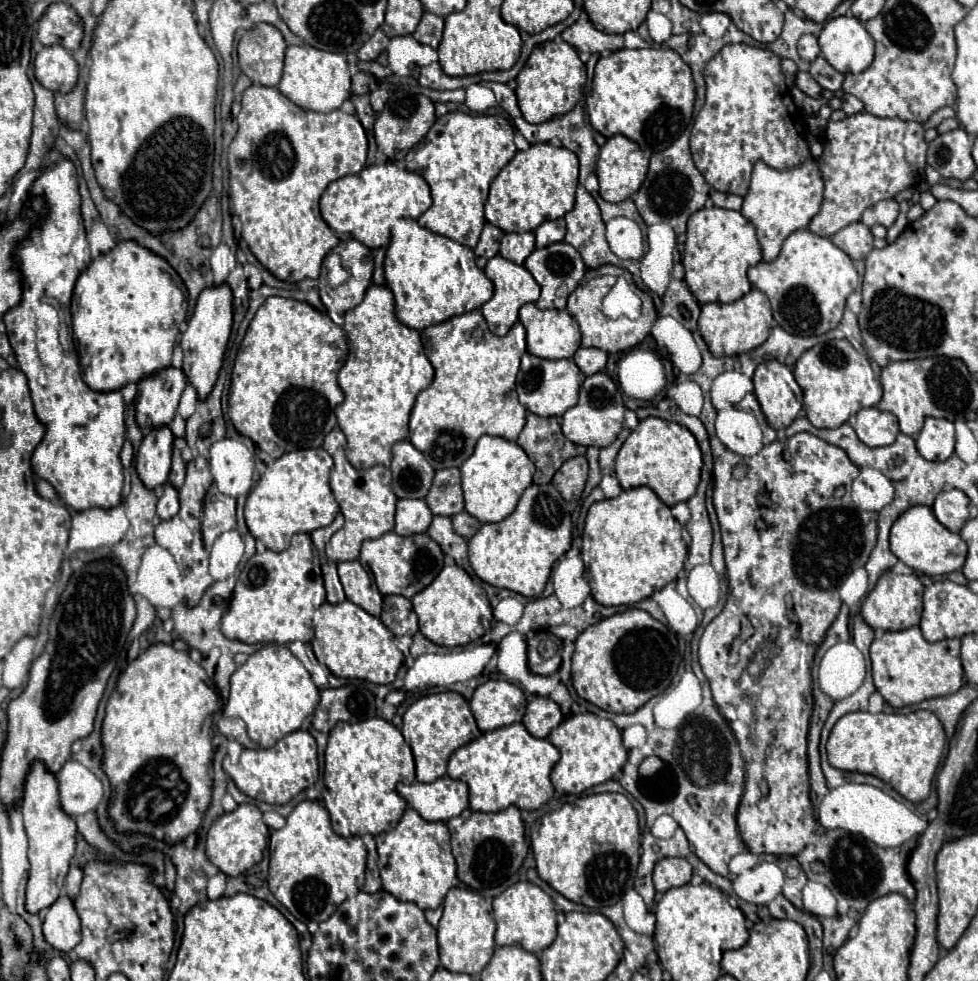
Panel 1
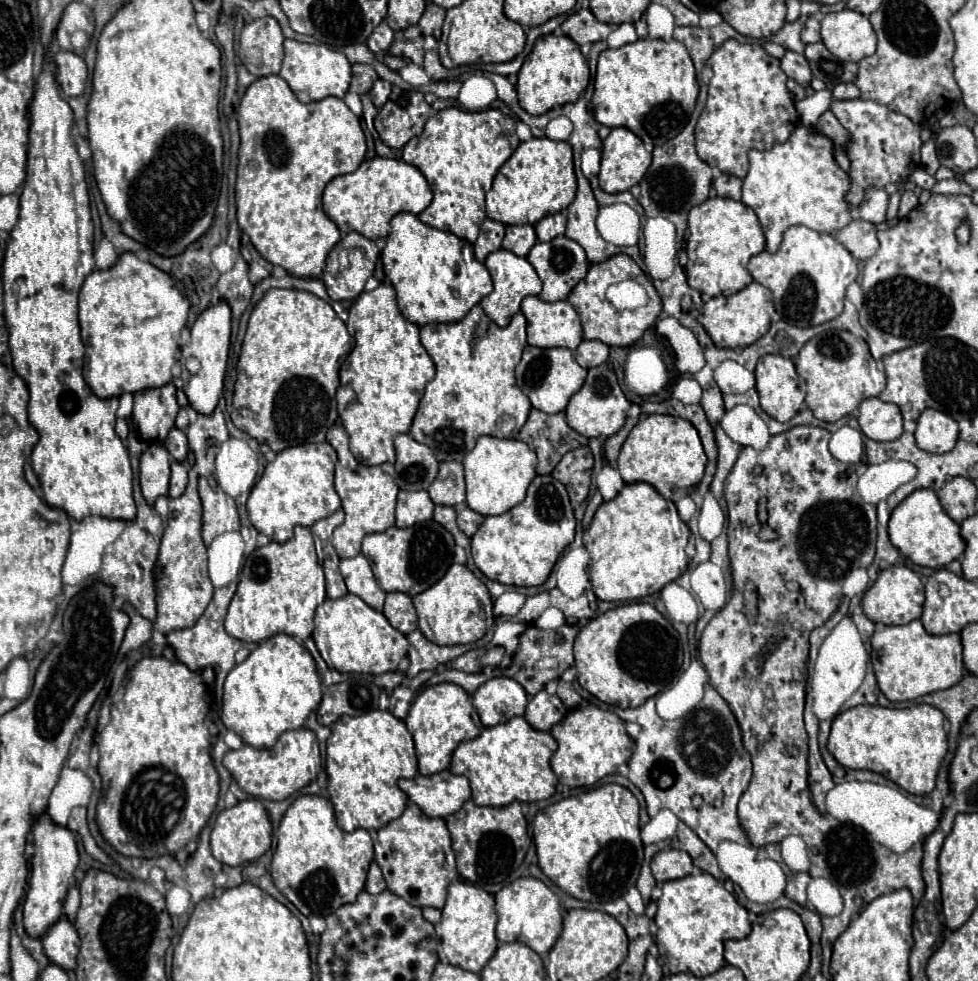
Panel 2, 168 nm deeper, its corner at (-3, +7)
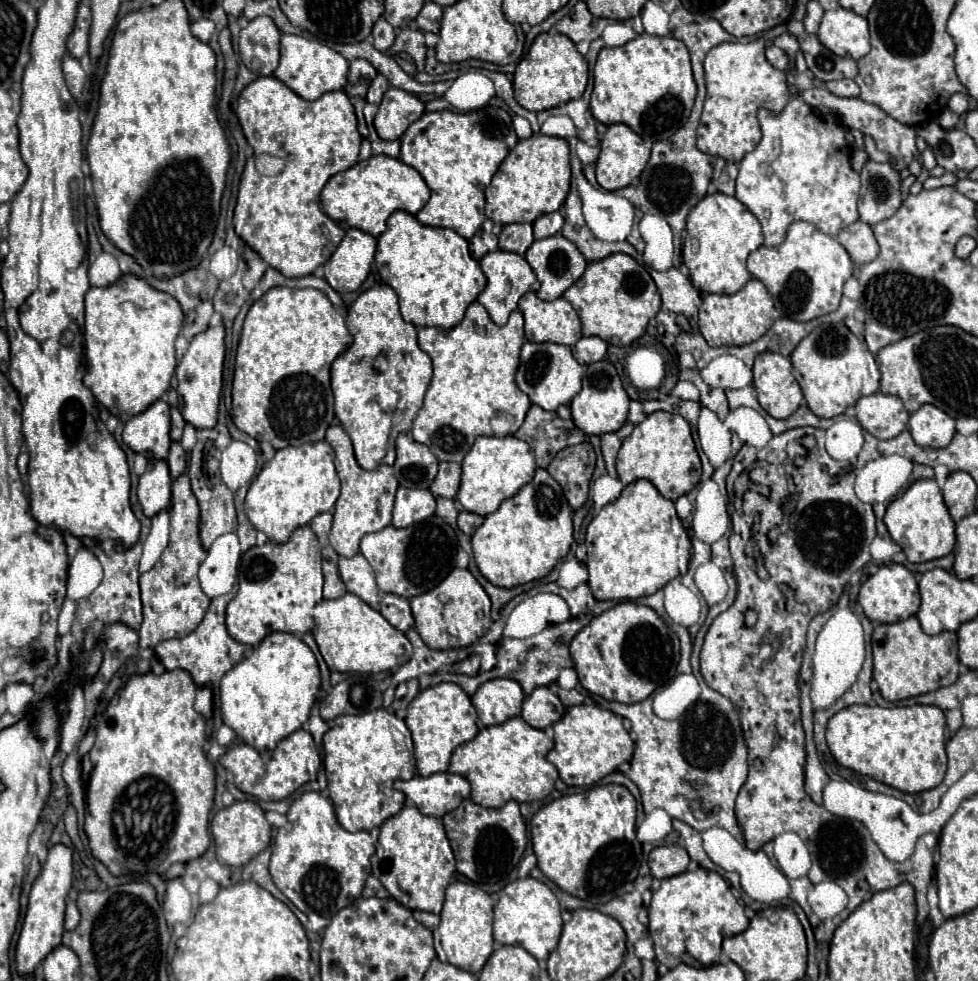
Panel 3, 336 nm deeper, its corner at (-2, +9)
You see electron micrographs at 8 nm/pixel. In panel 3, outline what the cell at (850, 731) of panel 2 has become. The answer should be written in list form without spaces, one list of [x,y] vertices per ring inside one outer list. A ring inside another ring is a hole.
[[[850,705],[830,717],[826,728],[826,742],[830,753],[842,767],[914,795],[936,787],[944,779],[944,729],[946,717],[934,705],[892,709],[884,709],[878,705]]]

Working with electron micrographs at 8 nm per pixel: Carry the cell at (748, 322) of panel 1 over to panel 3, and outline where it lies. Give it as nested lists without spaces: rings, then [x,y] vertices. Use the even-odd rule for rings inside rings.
[[[750,279],[738,293],[734,295],[706,295],[700,305],[700,331],[708,345],[746,345],[760,339],[772,325],[774,303],[770,299],[768,289],[758,279]]]

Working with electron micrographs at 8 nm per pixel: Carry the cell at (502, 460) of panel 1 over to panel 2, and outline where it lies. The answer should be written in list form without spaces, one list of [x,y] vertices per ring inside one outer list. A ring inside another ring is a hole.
[[[481,435],[471,453],[463,459],[467,481],[467,505],[481,515],[501,515],[525,499],[527,487],[535,477],[537,455],[519,439],[497,439]]]

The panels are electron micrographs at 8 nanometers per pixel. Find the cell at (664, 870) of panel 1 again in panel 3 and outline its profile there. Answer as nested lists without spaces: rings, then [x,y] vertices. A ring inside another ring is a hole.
[[[662,845],[650,851],[650,871],[656,879],[666,879],[688,869],[690,857],[678,845]]]

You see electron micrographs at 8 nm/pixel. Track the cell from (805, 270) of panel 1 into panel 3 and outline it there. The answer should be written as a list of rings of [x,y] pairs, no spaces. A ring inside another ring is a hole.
[[[796,221],[788,227],[788,237],[782,245],[762,245],[750,253],[748,271],[766,285],[782,317],[810,321],[838,309],[842,285],[852,277],[852,259],[834,237],[820,233],[812,223]]]

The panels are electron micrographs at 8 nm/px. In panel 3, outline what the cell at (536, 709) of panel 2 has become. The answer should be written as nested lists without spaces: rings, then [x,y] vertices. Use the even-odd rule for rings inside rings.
[[[548,687],[534,689],[522,703],[522,719],[536,729],[554,725],[564,715],[564,711],[566,707],[554,693],[550,693]]]

